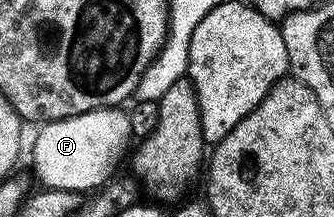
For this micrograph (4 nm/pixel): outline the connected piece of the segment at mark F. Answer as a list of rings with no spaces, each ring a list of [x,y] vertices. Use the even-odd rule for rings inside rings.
[[[111,106],[63,120],[44,122],[33,145],[33,169],[44,188],[91,193],[102,188],[113,176],[117,163],[126,156],[127,143],[132,140],[130,114],[121,107]]]

